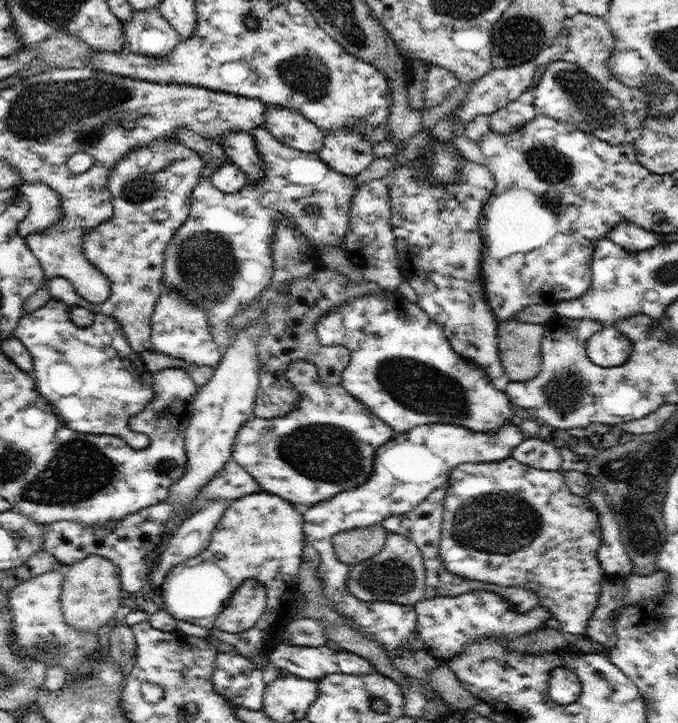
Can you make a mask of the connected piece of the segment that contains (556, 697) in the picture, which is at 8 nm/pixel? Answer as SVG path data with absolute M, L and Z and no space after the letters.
M556 667L548 678L548 686L550 699L562 705L578 700L582 688L580 678L568 667Z

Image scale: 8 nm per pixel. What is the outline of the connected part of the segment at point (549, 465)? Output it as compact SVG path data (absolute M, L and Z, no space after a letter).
M539 436L525 438L514 451L512 458L538 470L560 470L562 458L558 453L558 448Z

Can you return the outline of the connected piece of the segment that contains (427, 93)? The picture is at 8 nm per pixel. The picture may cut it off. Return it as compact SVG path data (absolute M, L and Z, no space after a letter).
M432 64L426 73L424 91L425 108L438 106L460 83L451 70Z

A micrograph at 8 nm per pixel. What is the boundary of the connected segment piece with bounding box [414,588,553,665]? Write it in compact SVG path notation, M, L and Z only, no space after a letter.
M469 590L466 594L456 596L437 596L426 598L423 596L414 604L417 612L415 629L422 637L425 650L432 658L442 664L448 664L454 658L460 658L463 650L474 641L482 637L496 637L510 640L523 634L530 634L546 627L546 621L551 618L551 612L542 605L528 612L516 612L509 606L509 600L501 594L485 590Z

